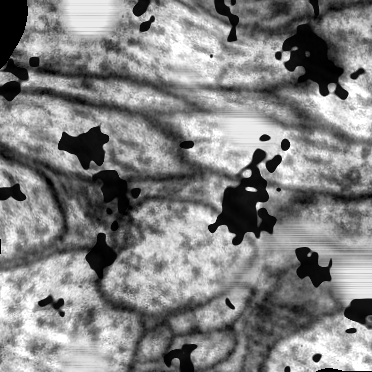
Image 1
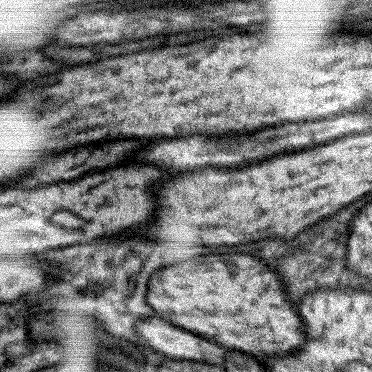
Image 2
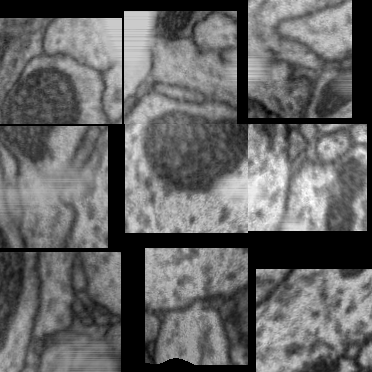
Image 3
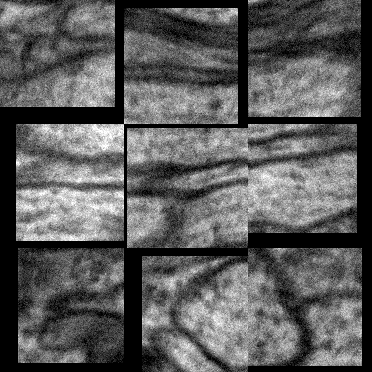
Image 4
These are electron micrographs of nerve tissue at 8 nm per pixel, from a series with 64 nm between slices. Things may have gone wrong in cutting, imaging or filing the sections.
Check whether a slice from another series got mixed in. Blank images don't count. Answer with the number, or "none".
3

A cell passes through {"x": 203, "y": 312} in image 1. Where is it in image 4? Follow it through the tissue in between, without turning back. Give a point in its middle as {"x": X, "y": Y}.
{"x": 189, "y": 359}

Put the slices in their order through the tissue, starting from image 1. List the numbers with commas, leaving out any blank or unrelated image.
1, 2, 4

